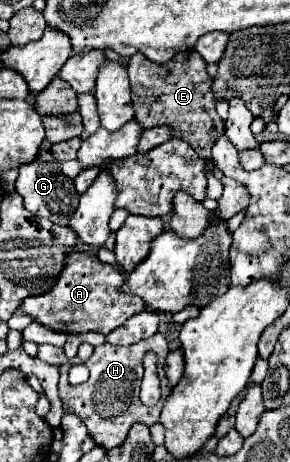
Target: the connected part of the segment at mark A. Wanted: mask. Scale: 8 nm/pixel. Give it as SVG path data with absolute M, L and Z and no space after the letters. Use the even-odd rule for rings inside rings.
M74 251L68 253L66 267L60 273L56 285L46 295L26 297L20 305L20 311L50 331L62 333L94 331L108 335L110 331L120 327L120 323L126 323L126 319L144 309L144 301L140 297L124 293L120 289L122 283L124 275L114 265L102 265L96 255Z

